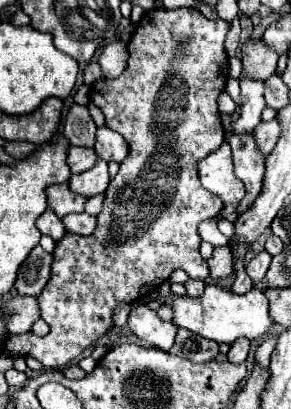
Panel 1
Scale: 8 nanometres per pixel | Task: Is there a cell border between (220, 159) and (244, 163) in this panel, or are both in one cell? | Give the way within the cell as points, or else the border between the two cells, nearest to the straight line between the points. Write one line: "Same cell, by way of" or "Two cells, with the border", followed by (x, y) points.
Two cells, with the border (226, 141), (228, 142), (228, 147), (231, 147), (232, 150), (235, 176), (239, 178), (240, 183), (243, 183), (246, 188), (245, 197), (239, 205)

